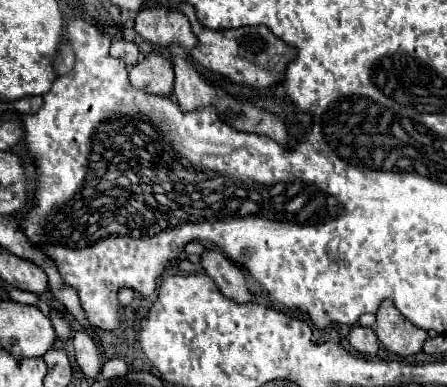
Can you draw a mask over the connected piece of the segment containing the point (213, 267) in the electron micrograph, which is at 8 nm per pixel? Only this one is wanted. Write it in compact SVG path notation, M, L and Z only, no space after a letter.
M206 249L202 253L200 265L226 297L230 297L238 303L250 301L252 295L250 295L250 289L248 289L248 283L246 283L242 271L232 261L228 261L228 257L224 257L220 251Z

